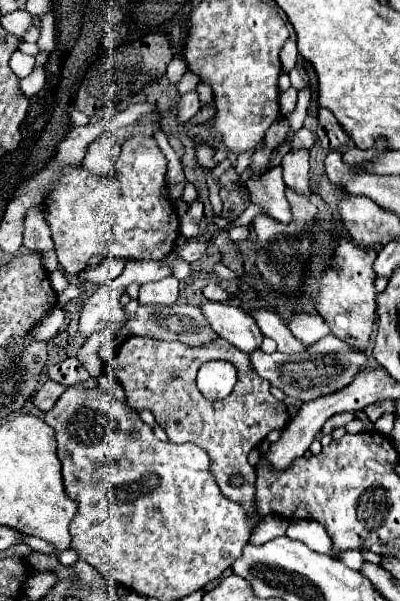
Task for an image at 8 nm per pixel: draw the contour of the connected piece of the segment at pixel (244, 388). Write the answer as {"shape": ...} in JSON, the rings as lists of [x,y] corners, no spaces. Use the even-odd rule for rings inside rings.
{"shape":[[[129,337],[119,345],[117,355],[107,363],[113,377],[125,389],[127,403],[133,409],[149,409],[157,423],[165,429],[171,443],[195,443],[205,449],[211,457],[211,473],[217,479],[221,493],[245,507],[247,515],[253,509],[255,495],[255,469],[247,463],[247,455],[253,447],[257,447],[269,431],[283,429],[289,423],[287,405],[277,401],[269,393],[267,379],[259,379],[255,371],[251,371],[249,355],[237,351],[225,339],[217,339],[211,345],[191,349],[179,341],[157,341],[149,337]],[[205,361],[229,361],[239,371],[239,383],[235,383],[235,391],[227,395],[227,399],[209,401],[197,391],[195,375]],[[231,475],[243,475],[245,483],[241,487],[231,487]]]}

